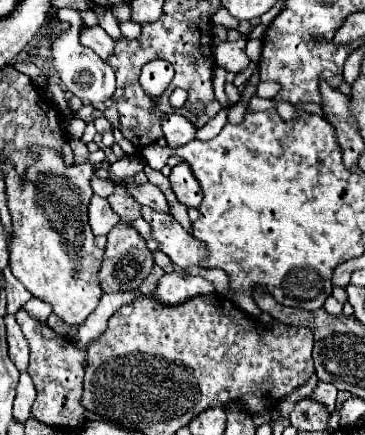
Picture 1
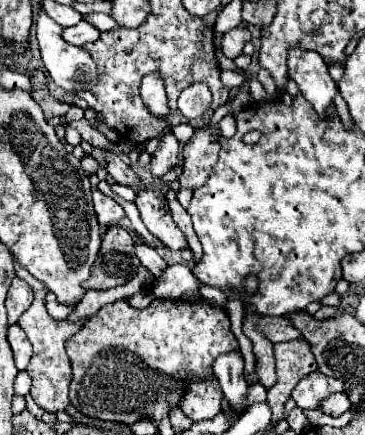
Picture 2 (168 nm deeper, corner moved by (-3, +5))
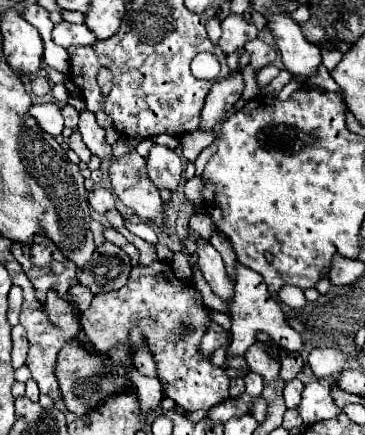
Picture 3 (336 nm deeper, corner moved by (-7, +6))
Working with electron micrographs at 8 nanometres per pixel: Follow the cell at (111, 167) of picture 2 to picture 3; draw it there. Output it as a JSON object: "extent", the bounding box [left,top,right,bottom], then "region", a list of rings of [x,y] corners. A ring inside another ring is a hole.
{"extent":[78,112,112,162],"region":[[[80,112],[78,130],[82,134],[84,144],[90,148],[94,156],[98,156],[102,162],[112,162],[112,146],[106,142],[106,130],[96,122],[96,116],[92,112]]]}

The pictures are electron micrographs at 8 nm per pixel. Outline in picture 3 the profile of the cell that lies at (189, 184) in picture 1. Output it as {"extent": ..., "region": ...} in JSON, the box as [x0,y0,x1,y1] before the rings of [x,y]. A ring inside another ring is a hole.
{"extent":[200,72,244,132],"region":[[[232,72],[224,82],[216,82],[206,98],[206,106],[202,108],[200,116],[200,130],[212,132],[216,124],[226,118],[226,114],[234,108],[234,104],[240,100],[244,88],[244,80],[240,72]]]}

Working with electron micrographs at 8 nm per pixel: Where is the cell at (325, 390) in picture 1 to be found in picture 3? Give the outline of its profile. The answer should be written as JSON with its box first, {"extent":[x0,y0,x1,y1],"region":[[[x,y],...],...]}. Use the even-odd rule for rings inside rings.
{"extent":[284,378,304,408],"region":[[[294,378],[294,380],[290,380],[286,384],[286,388],[284,388],[284,400],[286,400],[288,408],[296,408],[298,406],[298,402],[302,400],[302,390],[304,390],[304,384],[298,378]]]}

